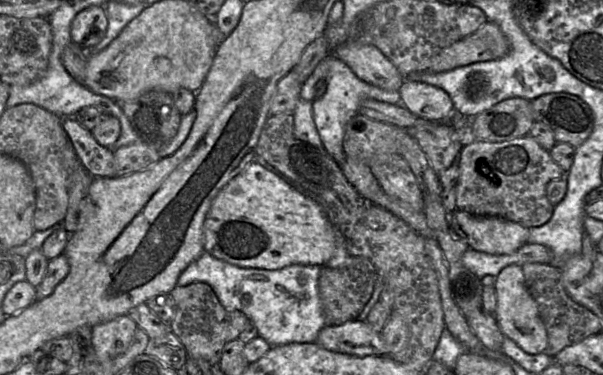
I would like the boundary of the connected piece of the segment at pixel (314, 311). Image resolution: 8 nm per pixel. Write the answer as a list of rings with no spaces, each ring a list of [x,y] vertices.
[[[336,227],[335,244],[335,252],[326,264],[292,264],[277,270],[238,267],[204,251],[181,273],[177,285],[207,283],[223,308],[227,311],[243,312],[256,326],[258,336],[265,339],[271,347],[290,343],[313,343],[316,342],[320,330],[326,326],[318,285],[322,268],[339,268],[351,258],[345,239]]]

